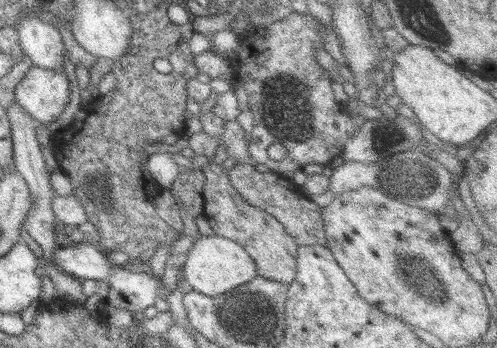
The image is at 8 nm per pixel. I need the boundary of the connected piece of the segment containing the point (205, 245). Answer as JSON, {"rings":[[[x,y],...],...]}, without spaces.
{"rings":[[[216,235],[200,236],[200,239],[195,240],[192,249],[186,254],[183,266],[185,282],[192,287],[192,291],[208,297],[225,294],[257,277],[255,262],[244,248]]]}

